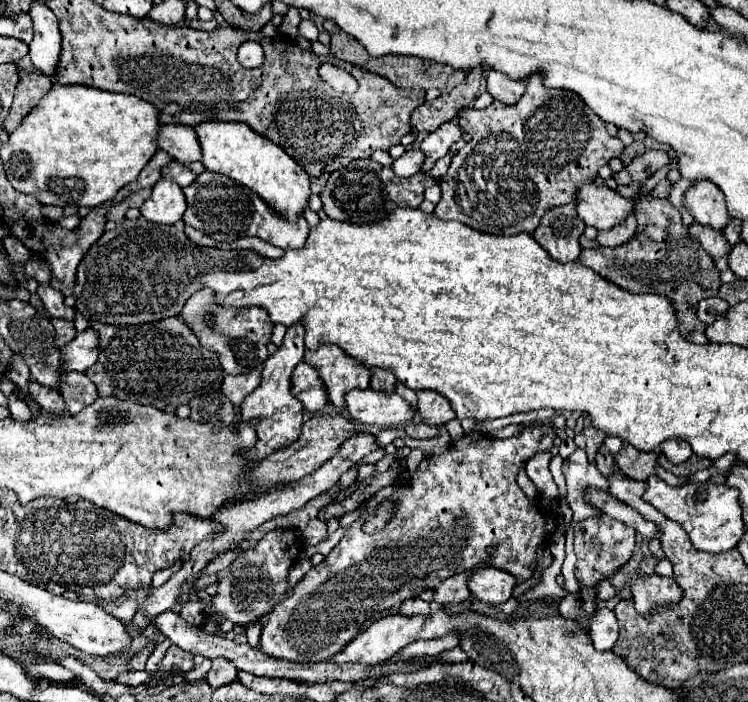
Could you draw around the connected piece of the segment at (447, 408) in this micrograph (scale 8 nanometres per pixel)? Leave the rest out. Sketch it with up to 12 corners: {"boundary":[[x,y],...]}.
{"boundary":[[434,390],[418,392],[418,412],[428,426],[456,418],[452,404]]}

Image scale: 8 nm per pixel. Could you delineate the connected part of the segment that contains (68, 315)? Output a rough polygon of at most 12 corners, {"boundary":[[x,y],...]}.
{"boundary":[[50,284],[38,288],[52,318],[74,320],[74,310],[64,304],[64,294]]}

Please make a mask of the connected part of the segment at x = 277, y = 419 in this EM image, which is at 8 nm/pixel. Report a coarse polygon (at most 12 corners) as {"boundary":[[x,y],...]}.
{"boundary":[[304,326],[288,328],[264,362],[262,384],[242,402],[240,420],[258,418],[264,460],[300,436],[304,406],[292,372],[304,360]]}

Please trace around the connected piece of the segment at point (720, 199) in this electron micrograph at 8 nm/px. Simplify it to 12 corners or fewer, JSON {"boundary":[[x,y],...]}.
{"boundary":[[698,180],[684,206],[696,222],[722,230],[732,220],[714,182]]}

